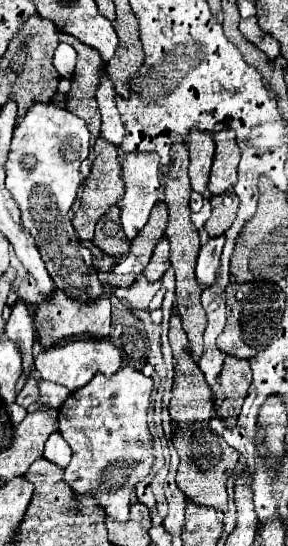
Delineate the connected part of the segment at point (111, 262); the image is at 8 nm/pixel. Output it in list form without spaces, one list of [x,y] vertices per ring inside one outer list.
[[[96,249],[94,257],[96,257],[96,269],[98,269],[98,271],[110,271],[110,269],[116,265],[116,259],[104,255],[100,249]]]

